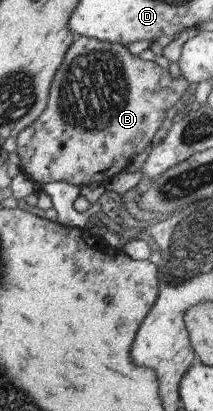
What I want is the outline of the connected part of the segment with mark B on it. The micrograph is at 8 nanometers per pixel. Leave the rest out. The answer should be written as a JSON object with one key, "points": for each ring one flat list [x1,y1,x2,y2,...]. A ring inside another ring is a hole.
{"points":[[76,36,52,78,44,110,16,136,19,168,36,184,64,181,77,187,92,183,105,186,115,174,129,165,136,154,150,145,168,108,181,102,192,88,184,77,171,78,168,70,159,68,154,61,132,55,124,45]]}

